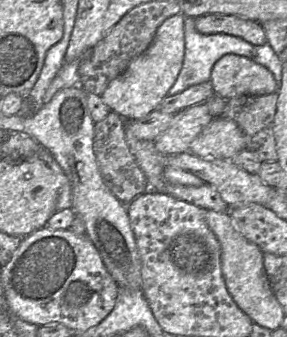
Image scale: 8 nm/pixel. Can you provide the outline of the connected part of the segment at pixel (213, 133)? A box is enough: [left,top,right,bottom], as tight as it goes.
[189,117,246,160]

